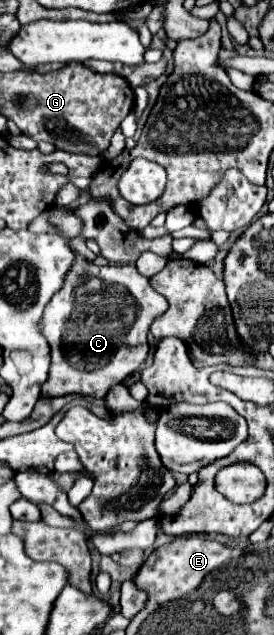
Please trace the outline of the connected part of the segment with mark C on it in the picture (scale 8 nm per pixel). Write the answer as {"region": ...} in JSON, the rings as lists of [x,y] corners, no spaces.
{"region":[[[74,252],[74,264],[64,278],[64,286],[52,296],[42,316],[42,332],[52,348],[52,364],[48,380],[42,384],[42,396],[86,394],[102,400],[110,386],[120,384],[134,370],[142,368],[148,356],[148,328],[154,318],[166,312],[166,308],[166,298],[158,294],[148,278],[138,274],[136,268],[94,266],[88,258]]]}

